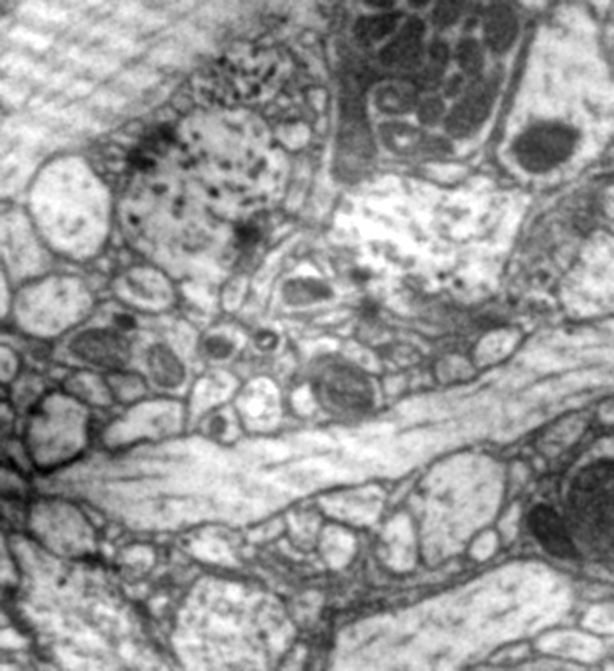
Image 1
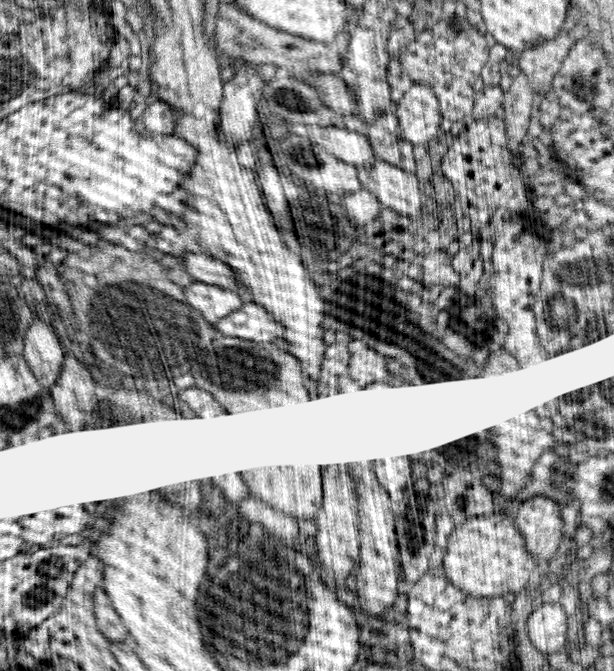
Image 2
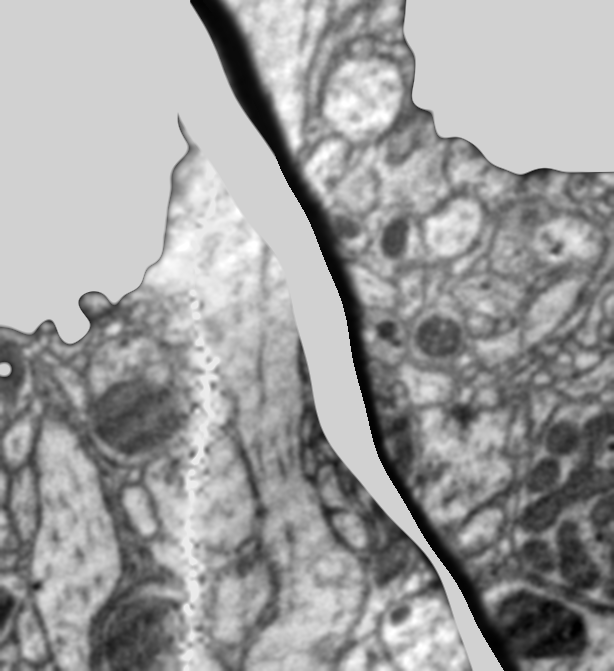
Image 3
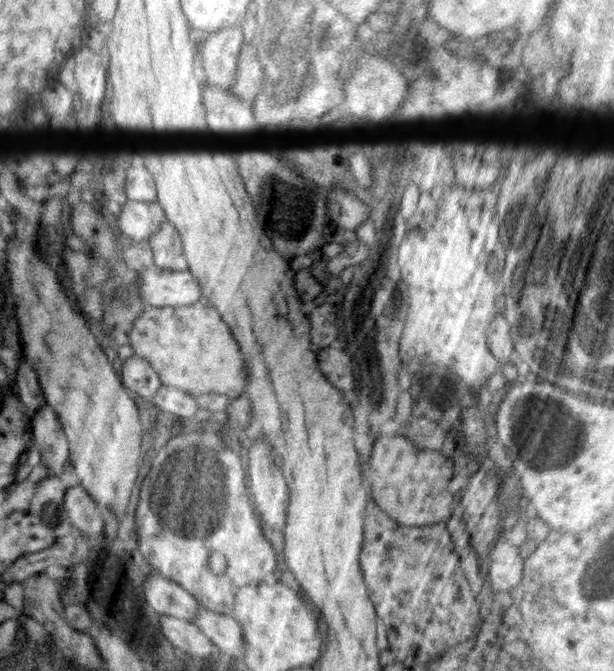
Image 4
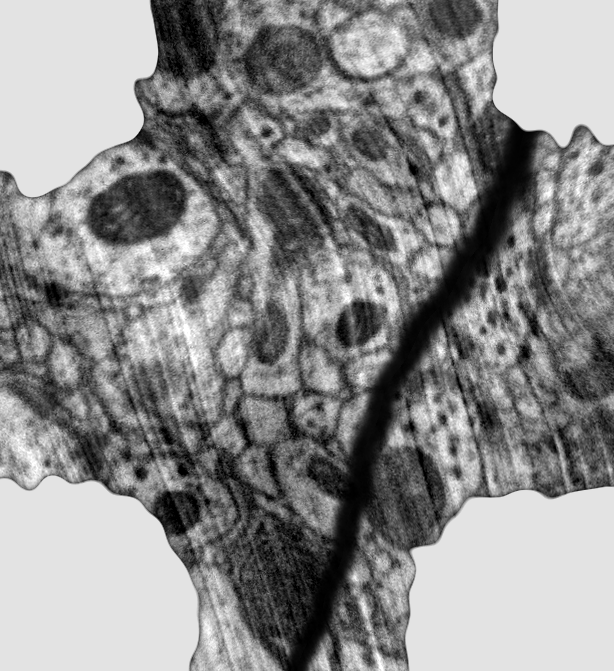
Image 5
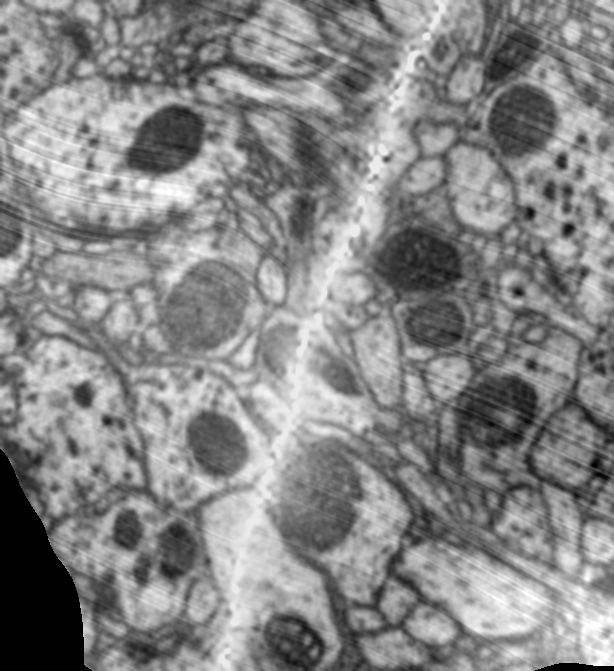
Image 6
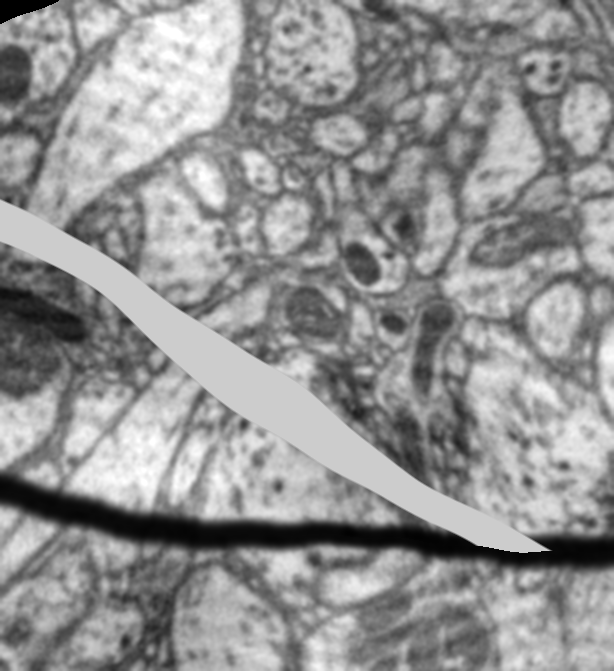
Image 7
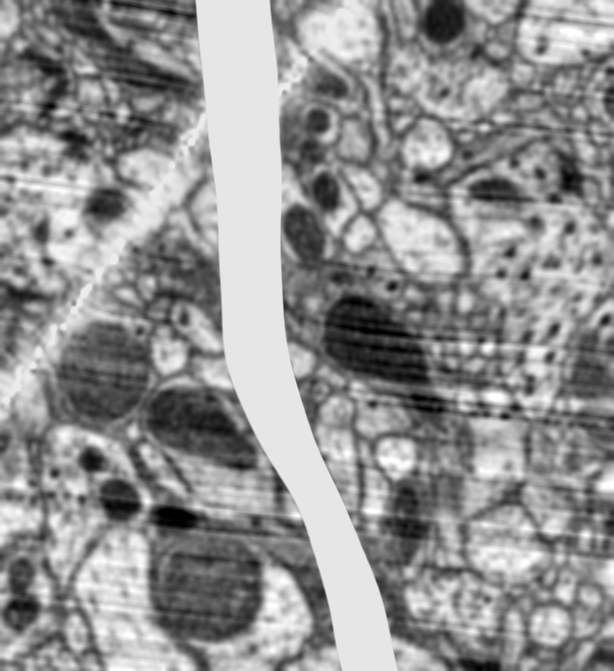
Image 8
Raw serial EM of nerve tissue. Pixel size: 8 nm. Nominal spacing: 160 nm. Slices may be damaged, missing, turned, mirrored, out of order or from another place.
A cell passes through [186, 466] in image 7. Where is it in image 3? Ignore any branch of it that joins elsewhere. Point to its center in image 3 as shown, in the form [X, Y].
[350, 527]

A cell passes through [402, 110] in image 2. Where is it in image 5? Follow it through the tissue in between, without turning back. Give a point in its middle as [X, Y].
[456, 182]

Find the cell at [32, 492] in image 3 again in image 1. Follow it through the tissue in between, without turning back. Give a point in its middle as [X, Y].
[571, 642]

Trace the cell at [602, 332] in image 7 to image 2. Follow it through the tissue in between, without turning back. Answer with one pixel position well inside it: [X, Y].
[517, 0]

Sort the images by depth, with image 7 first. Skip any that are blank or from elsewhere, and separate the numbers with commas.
7, 1, 4, 3, 2, 8, 6, 5

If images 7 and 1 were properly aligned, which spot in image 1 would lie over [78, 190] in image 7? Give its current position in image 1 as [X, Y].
[493, 610]

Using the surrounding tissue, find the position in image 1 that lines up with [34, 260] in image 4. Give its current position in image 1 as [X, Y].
[368, 639]

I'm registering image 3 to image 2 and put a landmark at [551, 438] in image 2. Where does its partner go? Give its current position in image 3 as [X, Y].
[501, 564]

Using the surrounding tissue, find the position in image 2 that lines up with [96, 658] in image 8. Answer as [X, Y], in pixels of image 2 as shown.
[140, 661]

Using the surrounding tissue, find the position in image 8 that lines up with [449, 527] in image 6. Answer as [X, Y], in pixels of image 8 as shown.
[412, 620]

